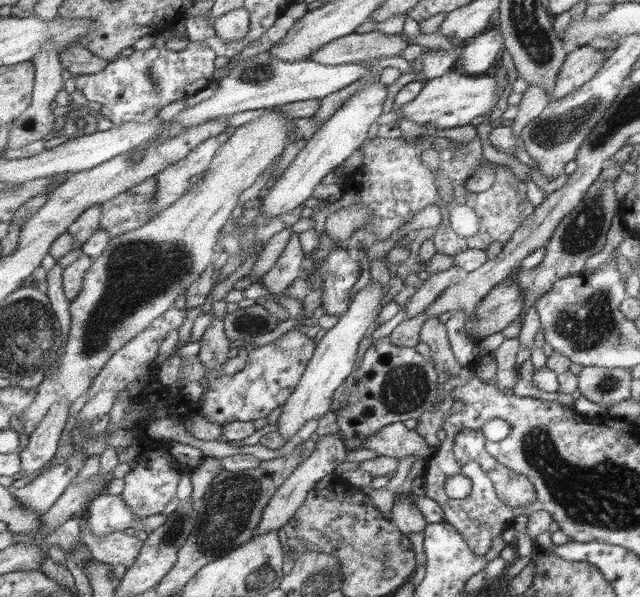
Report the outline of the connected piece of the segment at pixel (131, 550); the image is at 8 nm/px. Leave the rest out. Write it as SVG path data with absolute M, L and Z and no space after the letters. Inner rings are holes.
M88 520L84 533L84 543L90 555L97 561L108 564L109 567L117 565L131 567L144 545L144 541L139 540L137 536L127 535L123 531L95 535L89 529Z

